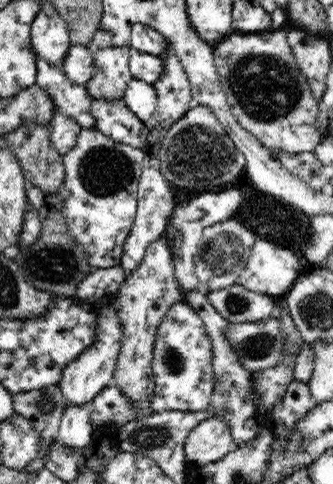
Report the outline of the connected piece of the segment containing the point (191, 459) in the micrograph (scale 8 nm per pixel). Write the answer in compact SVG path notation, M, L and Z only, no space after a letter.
M218 417L202 420L193 428L184 443L185 460L197 467L218 462L232 450L228 425Z

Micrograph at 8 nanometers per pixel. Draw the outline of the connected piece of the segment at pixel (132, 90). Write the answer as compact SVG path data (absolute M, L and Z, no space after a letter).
M131 77L128 81L123 99L130 111L136 113L138 119L144 124L156 112L158 93L156 87L148 81Z

